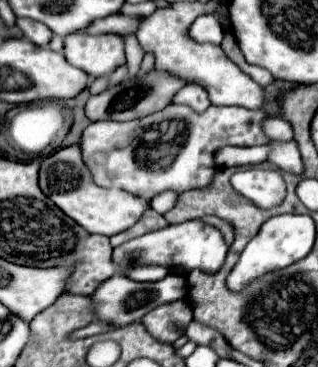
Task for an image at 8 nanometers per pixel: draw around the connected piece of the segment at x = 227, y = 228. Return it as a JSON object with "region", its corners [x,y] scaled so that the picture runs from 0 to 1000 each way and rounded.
{"region":[[[651,589],[645,599],[651,599],[651,610],[670,610],[670,616],[682,616],[695,627],[695,638],[708,643],[714,665],[733,659],[733,610],[726,605],[714,605],[701,594],[682,594],[682,589]]]}

